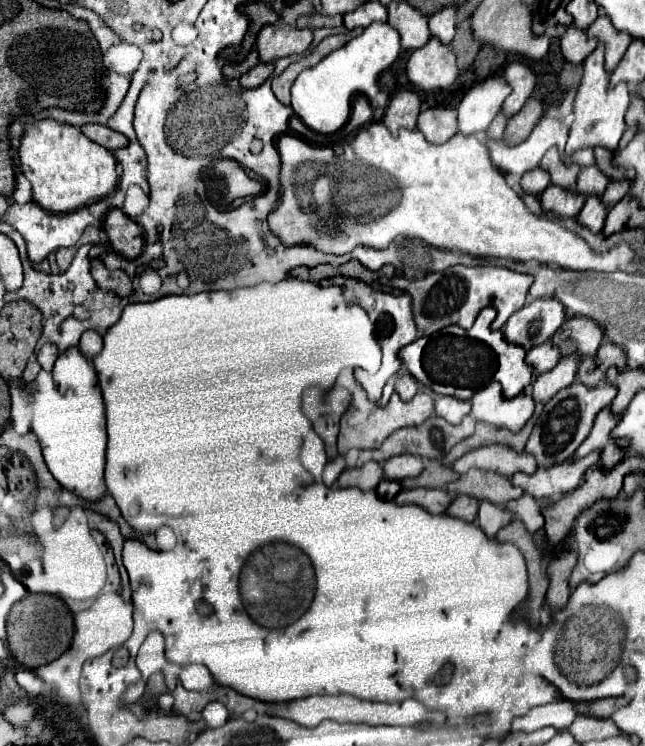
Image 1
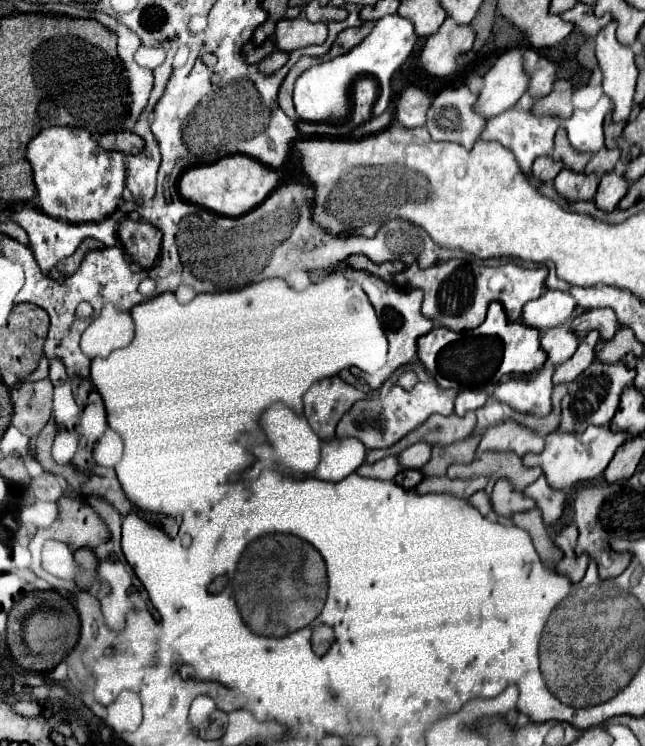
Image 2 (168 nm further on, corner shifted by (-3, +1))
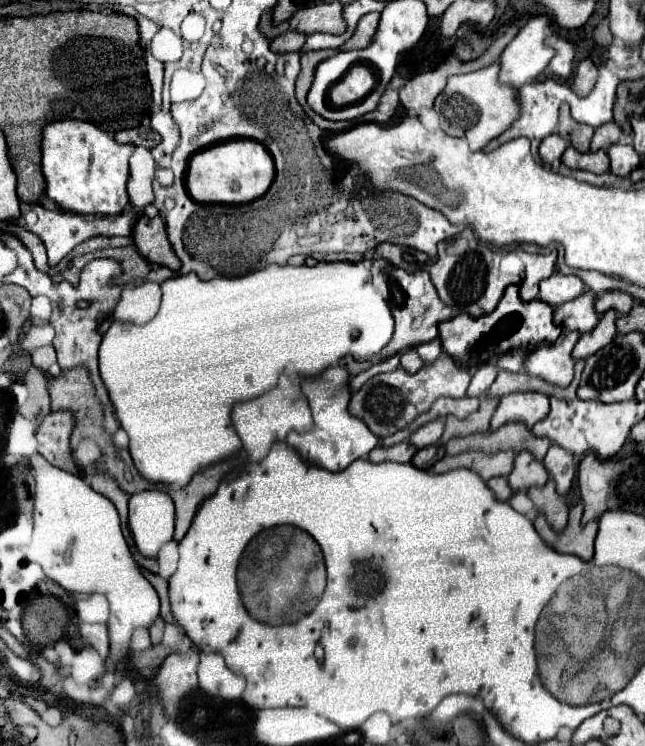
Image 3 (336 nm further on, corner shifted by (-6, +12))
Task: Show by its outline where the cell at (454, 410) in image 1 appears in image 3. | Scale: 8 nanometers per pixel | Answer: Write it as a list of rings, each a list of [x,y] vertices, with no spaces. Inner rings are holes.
[[[493,364],[481,366],[471,378],[471,384],[467,388],[467,396],[483,396],[489,390],[489,386],[493,384],[495,376],[497,376],[497,368]]]

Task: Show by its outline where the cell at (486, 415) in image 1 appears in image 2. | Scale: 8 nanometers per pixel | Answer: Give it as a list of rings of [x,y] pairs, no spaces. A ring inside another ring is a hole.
[[[546,363],[530,377],[512,377],[502,381],[492,395],[502,403],[516,407],[518,411],[536,411],[538,415],[548,415],[548,411],[552,411],[554,369],[556,365]]]

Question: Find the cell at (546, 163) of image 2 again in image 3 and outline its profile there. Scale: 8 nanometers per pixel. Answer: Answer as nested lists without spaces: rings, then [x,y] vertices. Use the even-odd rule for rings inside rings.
[[[551,134],[551,136],[547,136],[541,142],[539,154],[541,154],[541,158],[543,158],[545,164],[553,164],[553,162],[557,162],[561,158],[561,154],[565,152],[567,146],[569,146],[569,138],[567,136],[561,138],[559,134]]]

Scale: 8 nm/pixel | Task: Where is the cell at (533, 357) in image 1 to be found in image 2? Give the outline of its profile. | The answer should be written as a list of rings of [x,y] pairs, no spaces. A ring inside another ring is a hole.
[[[564,323],[564,325],[542,331],[540,333],[540,343],[542,343],[542,349],[548,355],[548,361],[552,361],[554,365],[560,365],[576,353],[576,349],[580,345],[580,339],[570,329],[570,325]]]

